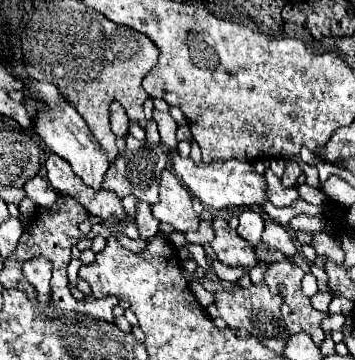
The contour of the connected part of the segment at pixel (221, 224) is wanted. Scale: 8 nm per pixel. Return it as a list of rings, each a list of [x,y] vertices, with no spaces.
[[[217,218],[213,220],[215,240],[211,242],[213,252],[217,254],[217,260],[225,266],[247,266],[253,268],[257,264],[255,248],[249,246],[233,228],[227,226],[225,220]]]

